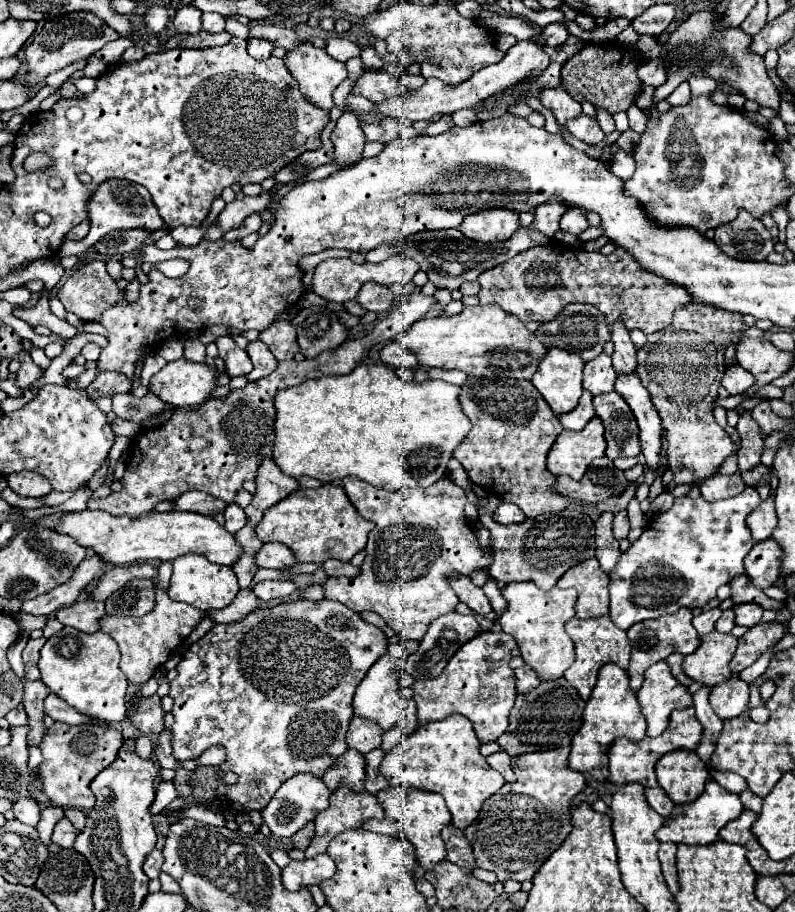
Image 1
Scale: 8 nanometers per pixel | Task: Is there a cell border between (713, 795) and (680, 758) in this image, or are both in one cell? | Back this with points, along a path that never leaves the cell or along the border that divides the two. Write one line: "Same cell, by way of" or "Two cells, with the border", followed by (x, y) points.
Two cells, with the border (676, 804), (692, 803), (703, 793), (705, 783), (710, 778)

